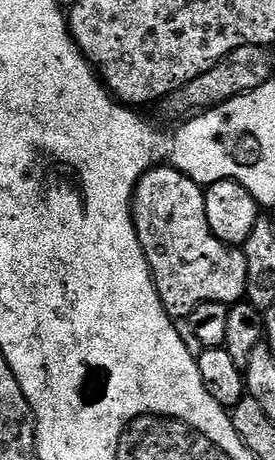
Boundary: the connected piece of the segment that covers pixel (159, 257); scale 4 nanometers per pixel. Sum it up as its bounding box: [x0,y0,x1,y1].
[132,168,246,316]

